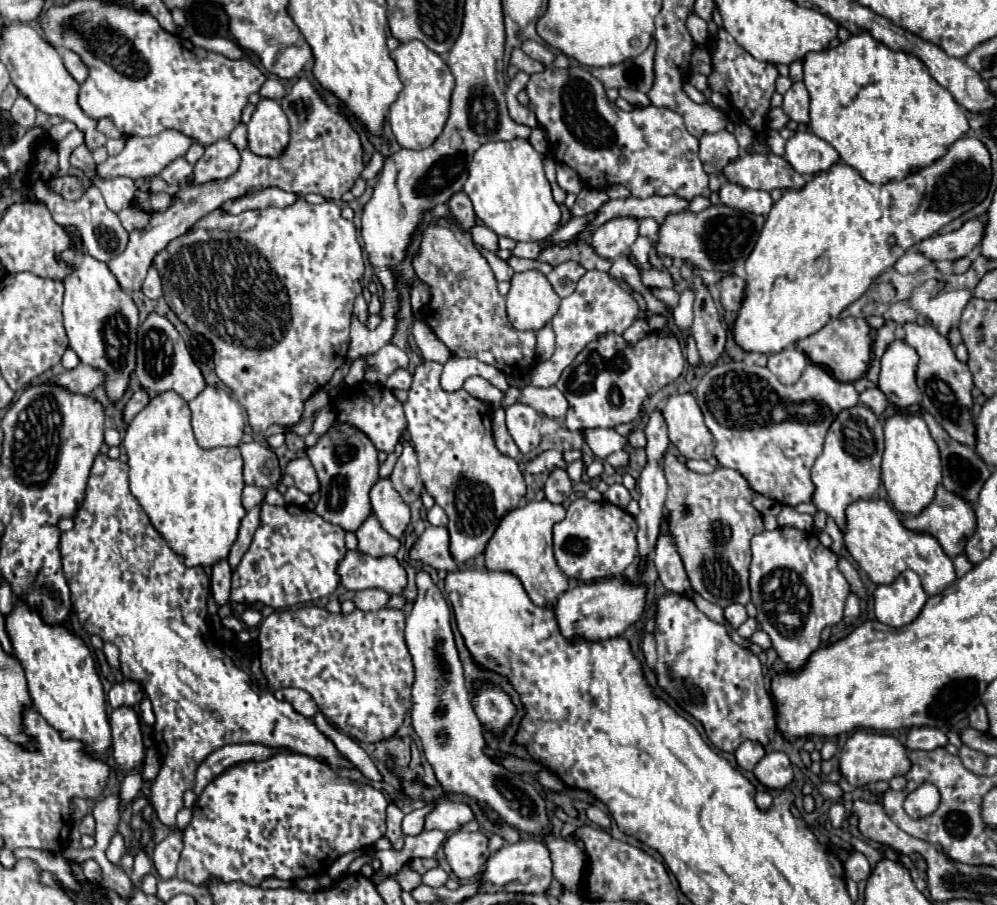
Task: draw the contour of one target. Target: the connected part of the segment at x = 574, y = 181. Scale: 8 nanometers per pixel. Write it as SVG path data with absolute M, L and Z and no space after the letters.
M557 163L557 183L565 193L579 193L583 189L583 181L579 179L579 175L575 175L575 171L571 171L571 167Z

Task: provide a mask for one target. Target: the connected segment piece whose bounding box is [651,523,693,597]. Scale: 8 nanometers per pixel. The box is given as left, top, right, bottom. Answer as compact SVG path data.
M663 523L661 527L661 535L657 539L657 545L653 549L653 555L651 555L657 571L659 571L659 579L661 583L673 591L673 593L679 593L683 597L693 597L693 589L691 589L691 583L687 579L687 573L683 569L683 561L677 553L677 547L675 547L675 539L673 535L669 533L667 525Z

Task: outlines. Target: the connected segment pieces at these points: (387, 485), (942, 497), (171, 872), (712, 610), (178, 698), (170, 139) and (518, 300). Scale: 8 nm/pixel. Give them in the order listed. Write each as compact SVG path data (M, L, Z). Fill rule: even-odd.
M389 477L379 479L373 487L371 487L371 505L375 515L381 521L381 527L393 535L393 537L401 537L411 521L411 513L409 513L409 505L401 499L401 495L395 491L393 483Z
M939 485L935 499L919 515L905 517L903 525L911 531L933 535L939 541L939 545L943 547L943 551L953 559L963 553L967 539L975 533L975 511L973 511L971 503L967 503L965 499L959 499L957 495L951 495L951 491L947 491L943 485Z
M173 831L167 839L157 843L155 853L153 853L153 865L161 879L175 877L175 867L177 867L181 849L183 849L183 837L179 831Z
M695 595L695 597L693 597L693 601L695 601L695 605L699 607L699 611L703 611L709 619L713 619L713 621L717 621L717 623L725 623L723 609L721 609L719 605L713 605L713 603L705 601L701 595Z
M99 453L91 467L85 497L75 513L75 527L65 531L59 541L59 553L63 573L71 589L73 611L79 623L91 635L99 635L103 641L115 643L123 655L121 671L127 679L143 683L145 693L155 713L155 743L161 755L161 771L151 785L151 805L159 821L167 827L175 827L175 815L183 807L183 793L195 787L195 771L207 759L209 753L229 743L263 743L269 747L289 747L309 757L323 757L331 767L353 767L335 745L319 733L315 723L299 715L289 703L277 701L271 691L267 697L257 695L251 677L239 669L231 657L219 647L207 643L211 639L207 629L207 599L209 577L203 567L187 567L183 557L177 555L159 531L149 521L137 499L129 491L127 479L129 467L117 459L109 459Z
M101 119L99 121L99 129L107 135L107 137L125 137L125 147L119 155L109 157L105 163L101 163L97 167L99 177L103 179L111 179L111 177L129 177L129 179L139 179L139 177L155 177L161 169L165 169L171 161L175 161L177 157L183 157L189 149L189 145L193 145L195 141L175 129L167 129L155 137L127 137L125 133L121 133L109 119Z
M541 271L515 273L507 293L507 313L515 329L537 331L559 311L561 297Z

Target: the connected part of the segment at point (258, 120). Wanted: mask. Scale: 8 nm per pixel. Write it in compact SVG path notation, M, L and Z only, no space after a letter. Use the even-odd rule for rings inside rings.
M261 99L249 121L249 149L261 157L279 157L289 143L289 121L281 105Z

